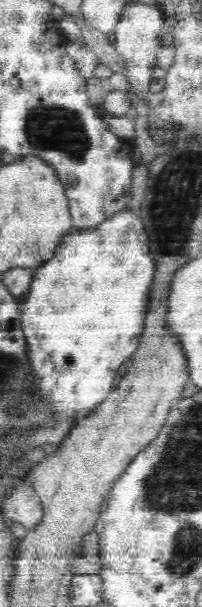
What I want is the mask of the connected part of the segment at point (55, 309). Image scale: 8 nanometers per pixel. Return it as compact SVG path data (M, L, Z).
M123 208L123 210L115 211L113 214L109 214L107 218L103 219L103 222L100 222L97 226L93 226L87 229L73 230L71 233L65 235L62 240L62 244L59 245L58 252L59 254L55 254L55 258L53 258L51 262L47 261L45 264L43 264L43 266L40 266L35 270L36 276L35 279L33 279L31 290L24 298L24 300L20 300L20 304L22 306L22 325L25 327L26 337L29 338L30 357L35 358L35 360L33 360L33 363L35 364L35 371L38 371L39 375L41 375L43 378L43 391L46 392L46 394L49 395L51 399L55 400L55 403L59 404L59 418L54 418L53 422L61 418L83 418L83 416L87 414L87 410L91 411L95 404L101 402L101 400L104 400L110 394L110 387L113 384L114 378L116 377L116 371L123 364L123 362L128 360L129 356L131 356L136 351L135 348L137 348L141 342L144 328L143 322L145 322L145 314L147 314L147 304L149 304L149 292L151 285L154 284L153 276L155 276L155 266L157 266L157 262L155 262L154 255L150 249L150 238L147 234L143 221L140 219L137 213L129 211L125 208Z

